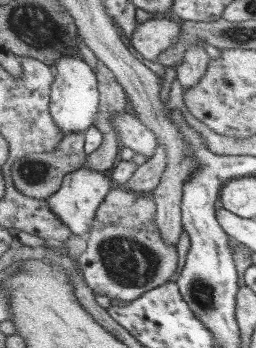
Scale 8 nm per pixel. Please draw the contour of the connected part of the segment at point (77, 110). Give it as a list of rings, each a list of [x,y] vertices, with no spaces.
[[[63,55],[55,64],[56,81],[52,86],[50,110],[56,123],[68,134],[85,133],[93,126],[100,110],[100,81],[93,68],[80,56]]]

